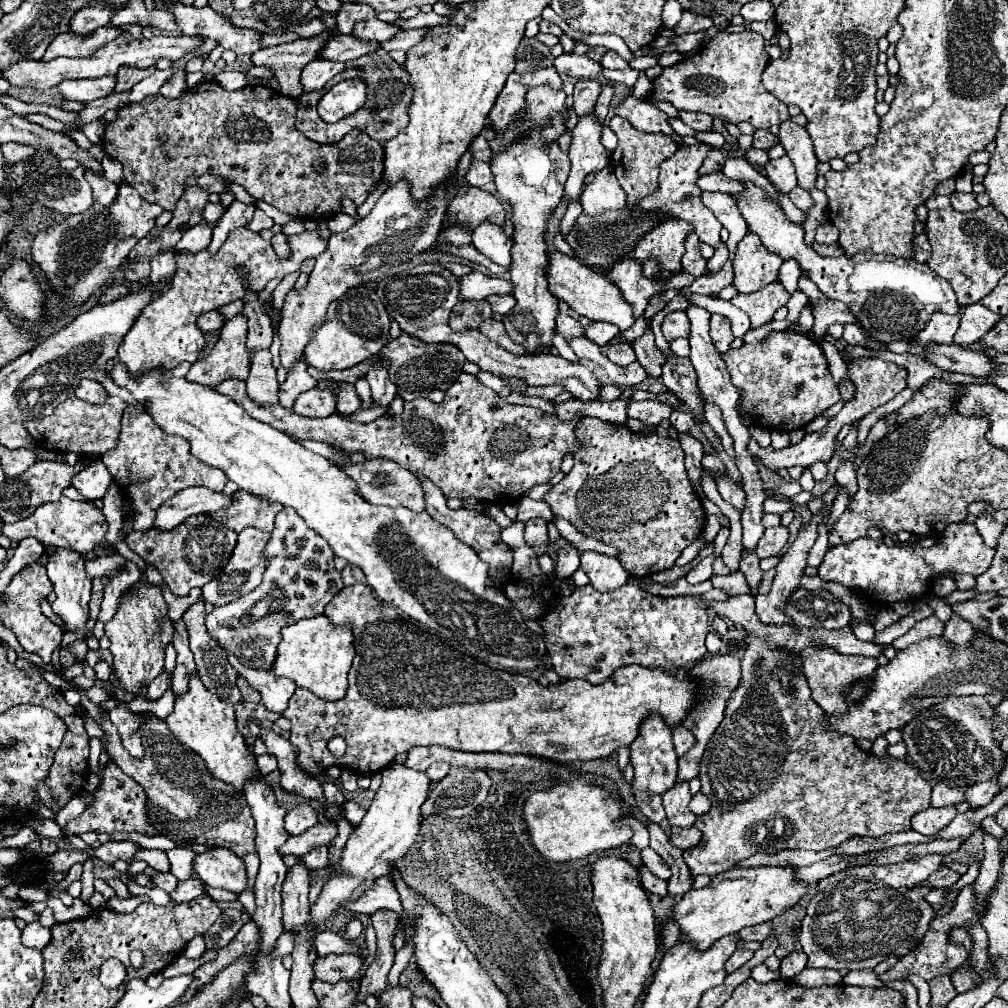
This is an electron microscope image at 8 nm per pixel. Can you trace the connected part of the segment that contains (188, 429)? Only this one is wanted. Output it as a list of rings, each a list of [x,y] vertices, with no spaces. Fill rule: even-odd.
[[[124,364],[114,366],[110,378],[118,386],[128,388],[140,402],[146,400],[148,414],[156,420],[156,424],[168,434],[186,438],[192,446],[192,454],[198,460],[224,470],[228,478],[238,484],[238,488],[266,496],[270,502],[280,502],[282,506],[294,508],[304,518],[304,522],[332,546],[336,556],[342,556],[350,564],[362,568],[368,584],[372,586],[380,602],[396,606],[410,618],[460,642],[472,658],[492,668],[508,672],[528,672],[538,668],[540,660],[544,660],[544,640],[524,624],[520,612],[512,608],[512,602],[510,598],[506,598],[504,592],[486,588],[488,564],[482,562],[470,546],[452,536],[448,528],[428,516],[428,512],[416,514],[402,506],[388,508],[368,504],[356,494],[356,484],[352,484],[348,474],[344,474],[338,466],[302,448],[290,436],[274,430],[272,426],[256,422],[234,400],[220,392],[214,392],[208,386],[192,384],[186,378],[170,378],[166,384],[160,384],[166,378],[166,372],[162,368],[150,370],[136,378],[124,368]]]

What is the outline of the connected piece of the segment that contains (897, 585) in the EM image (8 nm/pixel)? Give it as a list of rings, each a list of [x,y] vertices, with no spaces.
[[[970,522],[950,524],[944,534],[942,542],[936,542],[932,548],[916,546],[886,546],[880,540],[860,538],[848,544],[840,544],[838,548],[830,548],[824,556],[824,562],[818,568],[818,576],[824,580],[834,580],[846,588],[860,590],[868,598],[876,600],[904,600],[928,594],[932,580],[942,576],[942,572],[986,572],[992,564],[994,548],[988,548],[976,526]]]

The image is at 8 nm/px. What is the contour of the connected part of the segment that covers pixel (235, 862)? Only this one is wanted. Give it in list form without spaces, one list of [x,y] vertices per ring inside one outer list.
[[[210,848],[204,854],[196,854],[194,872],[212,888],[224,888],[234,894],[246,888],[244,862],[228,848]]]

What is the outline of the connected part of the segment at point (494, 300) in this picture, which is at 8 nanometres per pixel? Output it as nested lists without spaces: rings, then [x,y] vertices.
[[[504,294],[504,296],[488,296],[486,300],[490,302],[492,310],[494,310],[494,312],[500,312],[500,314],[510,312],[510,310],[514,308],[514,304],[516,304],[516,300],[514,300],[512,294]]]

